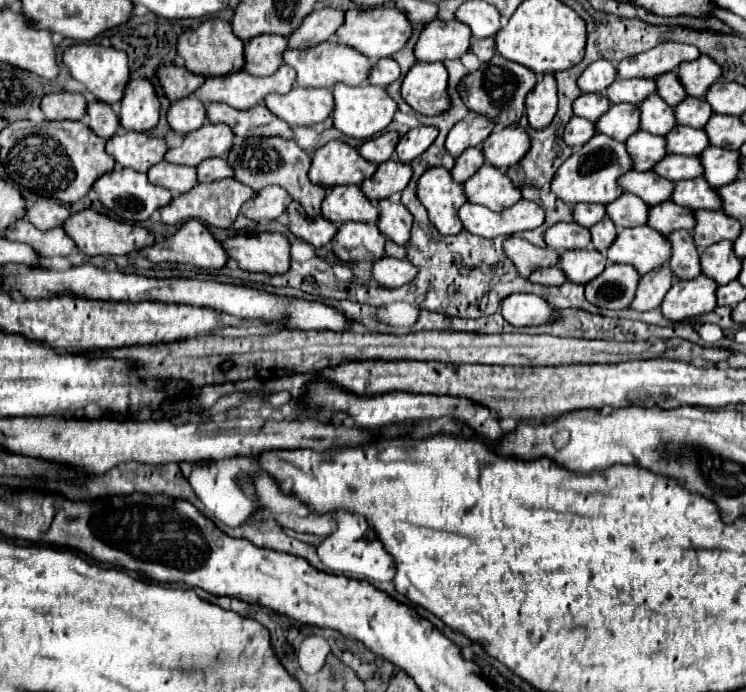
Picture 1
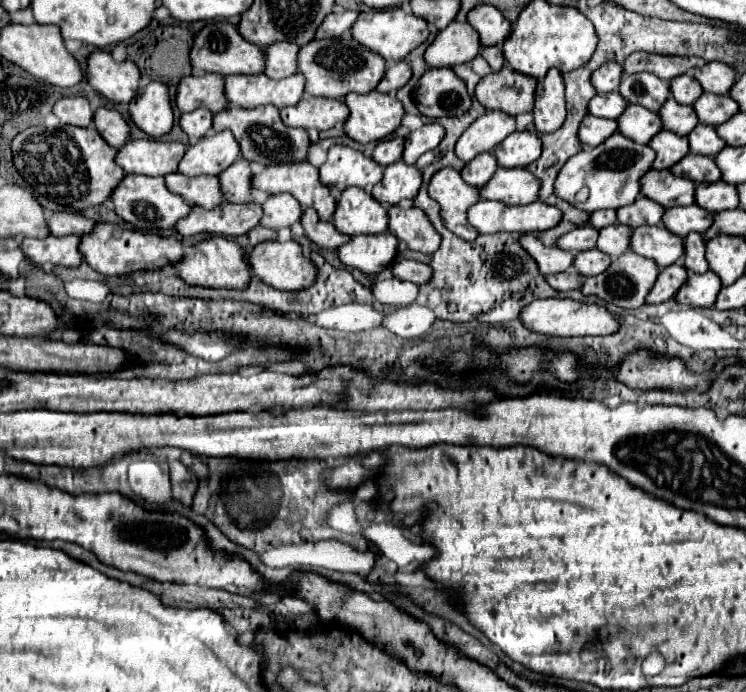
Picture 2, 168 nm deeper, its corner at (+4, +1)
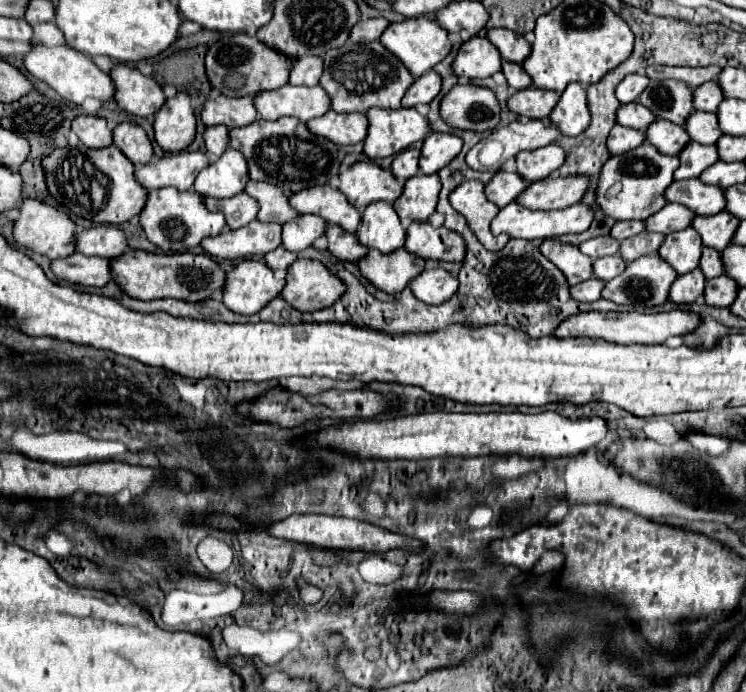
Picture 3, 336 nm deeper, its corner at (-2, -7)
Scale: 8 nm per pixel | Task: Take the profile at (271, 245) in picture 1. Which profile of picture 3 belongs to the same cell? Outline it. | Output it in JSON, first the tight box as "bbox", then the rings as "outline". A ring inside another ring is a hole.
{"bbox":[282,258,344,312],"outline":[[[302,258],[288,268],[282,298],[300,312],[314,312],[332,306],[344,290],[344,284],[320,260]]]}

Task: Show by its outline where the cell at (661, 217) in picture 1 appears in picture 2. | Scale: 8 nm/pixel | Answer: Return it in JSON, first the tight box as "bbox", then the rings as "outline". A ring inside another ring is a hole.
{"bbox":[662,204,716,236],"outline":[[[696,204],[674,206],[674,208],[666,210],[662,224],[678,236],[688,236],[688,232],[704,234],[712,226],[714,216],[716,216],[716,212],[708,212],[704,208],[698,208]]]}

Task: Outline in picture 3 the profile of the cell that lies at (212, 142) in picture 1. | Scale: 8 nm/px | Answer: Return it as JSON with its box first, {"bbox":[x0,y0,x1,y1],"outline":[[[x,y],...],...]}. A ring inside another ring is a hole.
{"bbox":[194,148,248,198],"outline":[[[228,148],[216,162],[196,176],[194,190],[202,196],[228,198],[244,190],[248,182],[248,166],[242,152]]]}

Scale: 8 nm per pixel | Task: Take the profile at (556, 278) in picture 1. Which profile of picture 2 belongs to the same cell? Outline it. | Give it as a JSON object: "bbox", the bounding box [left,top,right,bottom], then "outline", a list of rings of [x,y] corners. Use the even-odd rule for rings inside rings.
{"bbox":[546,270,582,292],"outline":[[[572,270],[572,274],[568,272],[562,272],[562,274],[556,274],[556,276],[546,276],[548,284],[560,292],[570,292],[570,290],[576,290],[582,286],[582,276],[578,272]]]}

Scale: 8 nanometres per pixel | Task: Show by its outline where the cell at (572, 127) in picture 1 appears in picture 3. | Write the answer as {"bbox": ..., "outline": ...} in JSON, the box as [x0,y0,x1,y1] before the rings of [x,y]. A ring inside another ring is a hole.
{"bbox":[606,124,644,154],"outline":[[[616,124],[610,130],[606,146],[610,148],[610,154],[622,154],[622,152],[628,152],[628,150],[640,146],[642,142],[644,142],[644,132],[642,130],[632,130],[632,128]]]}

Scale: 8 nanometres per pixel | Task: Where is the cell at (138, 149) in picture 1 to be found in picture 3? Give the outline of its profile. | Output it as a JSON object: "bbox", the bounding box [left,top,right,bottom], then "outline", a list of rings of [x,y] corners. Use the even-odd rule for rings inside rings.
{"bbox":[134,150,208,192],"outline":[[[182,150],[178,154],[166,154],[150,164],[136,166],[134,178],[146,188],[164,188],[172,186],[180,192],[190,190],[194,184],[196,174],[208,166],[208,160],[202,152],[188,152]]]}

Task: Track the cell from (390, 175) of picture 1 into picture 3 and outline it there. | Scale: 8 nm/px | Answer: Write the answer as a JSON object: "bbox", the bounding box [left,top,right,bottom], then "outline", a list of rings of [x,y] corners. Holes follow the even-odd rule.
{"bbox":[392,174,438,228],"outline":[[[418,174],[412,176],[412,180],[406,180],[402,198],[392,204],[400,216],[402,226],[408,228],[410,222],[426,222],[428,216],[436,210],[438,192],[438,174]]]}

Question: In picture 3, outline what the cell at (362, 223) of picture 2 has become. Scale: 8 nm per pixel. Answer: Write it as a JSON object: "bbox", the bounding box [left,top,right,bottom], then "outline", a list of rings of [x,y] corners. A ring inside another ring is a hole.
{"bbox":[356,202,406,254],"outline":[[[378,202],[368,204],[366,210],[362,212],[362,222],[356,230],[356,238],[360,244],[368,248],[376,248],[388,254],[404,246],[406,230],[402,228],[400,218],[394,212],[392,204]]]}

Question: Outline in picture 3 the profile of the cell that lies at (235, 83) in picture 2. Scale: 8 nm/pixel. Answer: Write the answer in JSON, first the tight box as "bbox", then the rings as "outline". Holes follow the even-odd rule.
{"bbox":[254,86,330,122],"outline":[[[282,86],[274,92],[258,92],[254,96],[254,106],[258,108],[260,118],[278,120],[282,116],[294,116],[302,122],[308,122],[316,116],[322,116],[330,110],[330,100],[324,88],[314,86]]]}

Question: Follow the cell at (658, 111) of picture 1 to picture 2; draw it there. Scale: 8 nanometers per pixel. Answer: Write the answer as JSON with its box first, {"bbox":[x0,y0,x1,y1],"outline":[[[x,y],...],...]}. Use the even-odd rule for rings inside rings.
{"bbox":[658,98,698,136],"outline":[[[670,98],[668,104],[664,104],[664,108],[660,108],[658,114],[664,120],[664,128],[670,132],[680,132],[680,136],[690,134],[692,128],[698,126],[698,116],[696,116],[694,108],[678,104],[674,98]]]}

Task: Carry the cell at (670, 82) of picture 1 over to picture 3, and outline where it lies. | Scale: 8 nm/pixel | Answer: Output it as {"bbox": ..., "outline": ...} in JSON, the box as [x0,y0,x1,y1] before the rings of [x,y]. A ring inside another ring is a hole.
{"bbox":[694,82,722,112],"outline":[[[706,82],[694,90],[694,108],[696,110],[706,110],[706,112],[716,112],[718,104],[722,102],[722,92],[716,82]]]}

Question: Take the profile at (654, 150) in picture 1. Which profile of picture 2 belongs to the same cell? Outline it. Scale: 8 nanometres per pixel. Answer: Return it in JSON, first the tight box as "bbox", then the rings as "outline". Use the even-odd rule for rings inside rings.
{"bbox":[650,130,690,170],"outline":[[[670,130],[660,132],[660,136],[656,136],[656,140],[652,140],[650,146],[656,150],[656,160],[654,160],[656,170],[672,168],[676,162],[680,162],[690,152],[688,138],[678,136]]]}

